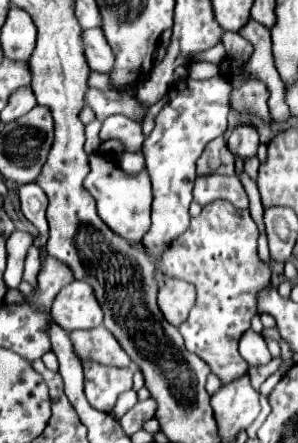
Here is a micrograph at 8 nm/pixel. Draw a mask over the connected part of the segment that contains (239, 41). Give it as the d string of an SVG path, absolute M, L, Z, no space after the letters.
M226 32L222 36L222 42L226 46L228 56L238 56L238 58L244 58L244 60L248 60L252 56L252 50L254 50L252 44L246 38L242 38L238 32Z

